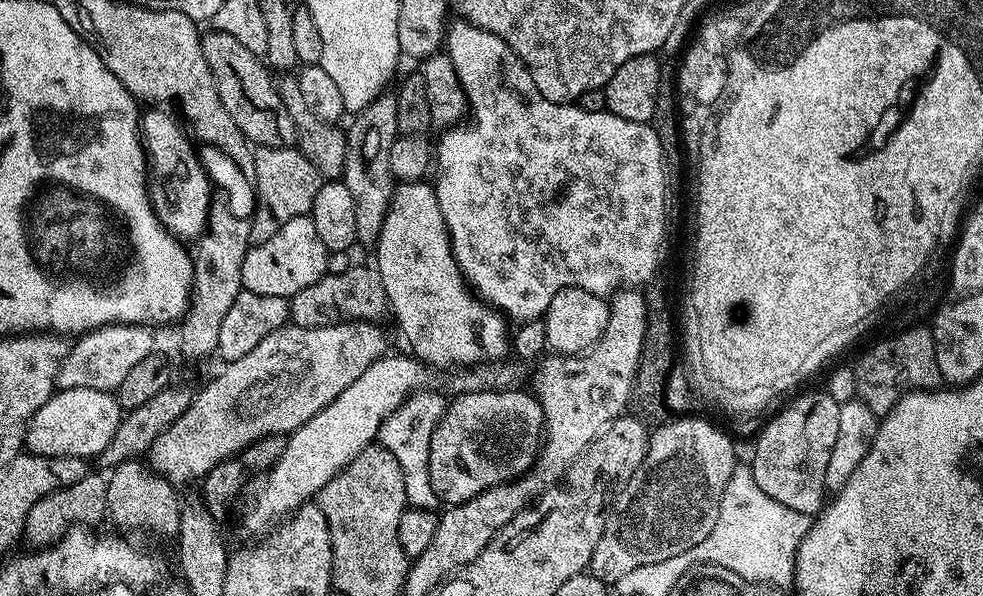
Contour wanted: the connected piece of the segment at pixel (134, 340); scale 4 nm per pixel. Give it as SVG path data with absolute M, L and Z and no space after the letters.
M107 324L101 328L96 328L92 332L85 332L79 337L77 344L73 343L69 347L66 358L58 366L56 375L57 389L66 390L102 390L112 392L126 379L126 373L137 364L142 362L157 347L156 340L152 337L153 329L142 324Z

